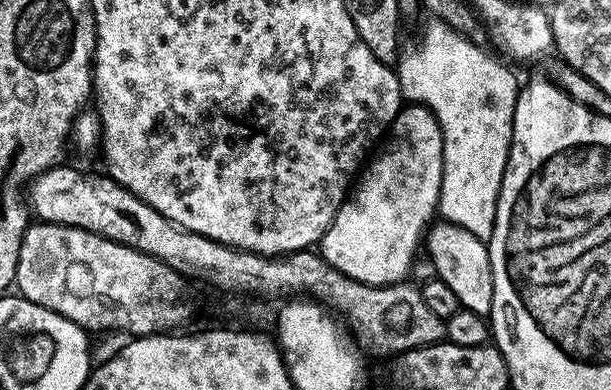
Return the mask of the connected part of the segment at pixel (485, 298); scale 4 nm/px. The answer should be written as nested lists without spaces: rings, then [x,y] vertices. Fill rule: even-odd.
[[[445,220],[432,224],[425,234],[425,253],[427,249],[432,263],[435,264],[434,276],[453,290],[453,295],[457,295],[462,308],[472,309],[482,317],[490,314],[493,303],[493,271],[487,247],[488,242]]]

